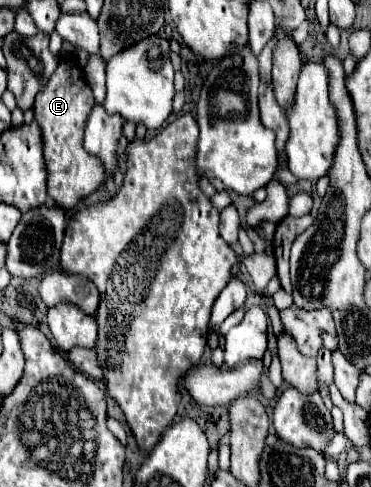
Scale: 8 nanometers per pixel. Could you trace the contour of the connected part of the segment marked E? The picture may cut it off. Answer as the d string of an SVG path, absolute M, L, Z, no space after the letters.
M66 57L60 61L58 69L50 77L50 83L44 87L42 93L38 93L38 99L34 103L34 119L40 125L42 131L42 143L46 149L46 169L48 169L48 195L54 199L54 203L70 211L94 193L104 179L102 165L94 155L88 155L84 151L82 139L88 115L94 107L94 95L90 87L84 81L82 69L76 65L72 57Z

